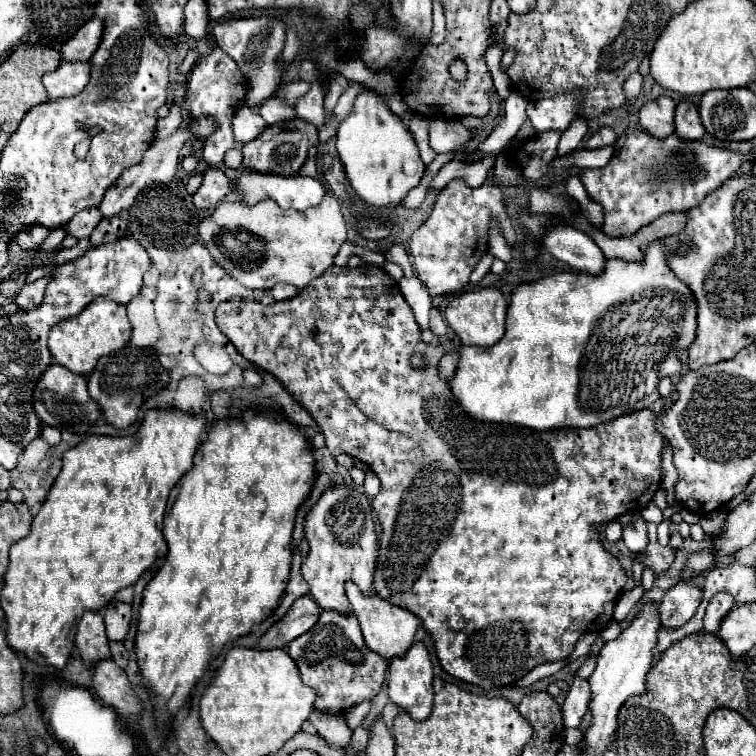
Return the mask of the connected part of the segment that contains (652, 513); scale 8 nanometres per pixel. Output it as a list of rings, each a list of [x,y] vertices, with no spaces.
[[[648,503],[648,507],[644,507],[642,509],[642,513],[640,513],[646,521],[650,521],[650,523],[662,523],[664,521],[664,515],[662,515],[662,511],[654,505],[654,503]]]

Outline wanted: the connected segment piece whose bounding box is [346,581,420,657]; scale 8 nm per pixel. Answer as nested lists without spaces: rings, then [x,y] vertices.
[[[346,581],[346,595],[348,595],[348,601],[352,605],[352,613],[360,621],[364,641],[372,651],[378,651],[382,657],[398,657],[398,655],[404,655],[410,649],[414,633],[420,625],[420,619],[414,613],[410,613],[410,611],[406,611],[398,605],[392,605],[386,599],[382,601],[382,597],[376,595],[376,593],[364,595],[354,581]]]

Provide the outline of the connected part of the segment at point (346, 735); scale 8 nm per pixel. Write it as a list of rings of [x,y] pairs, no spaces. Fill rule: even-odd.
[[[314,709],[310,713],[308,721],[314,725],[314,729],[328,743],[334,743],[336,747],[348,747],[350,745],[350,741],[352,741],[352,729],[348,727],[344,715],[340,715],[340,713],[326,713],[326,711]]]

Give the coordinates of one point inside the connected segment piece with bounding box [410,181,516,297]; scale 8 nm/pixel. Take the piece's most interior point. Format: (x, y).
(446, 248)

